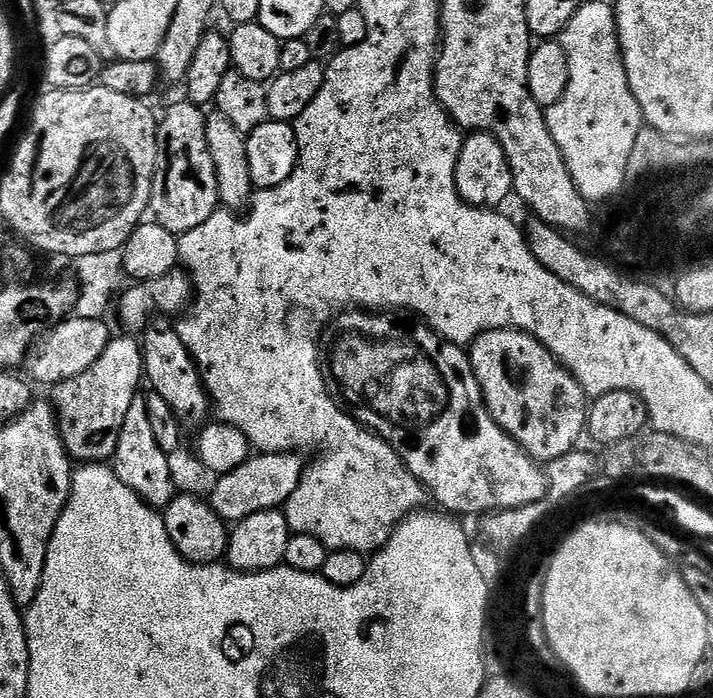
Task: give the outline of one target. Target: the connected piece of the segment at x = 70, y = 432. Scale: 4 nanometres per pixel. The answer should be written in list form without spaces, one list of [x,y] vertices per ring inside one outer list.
[[[124,334],[109,339],[106,350],[86,374],[78,374],[78,378],[63,380],[61,384],[55,385],[56,392],[50,397],[51,403],[56,410],[56,424],[60,427],[60,437],[64,443],[64,448],[68,451],[69,457],[76,462],[108,462],[111,461],[112,455],[116,453],[118,446],[118,434],[122,430],[122,421],[126,419],[126,413],[130,410],[130,402],[141,391],[140,380],[145,379],[144,374],[144,349],[141,341],[136,340],[135,335]]]

